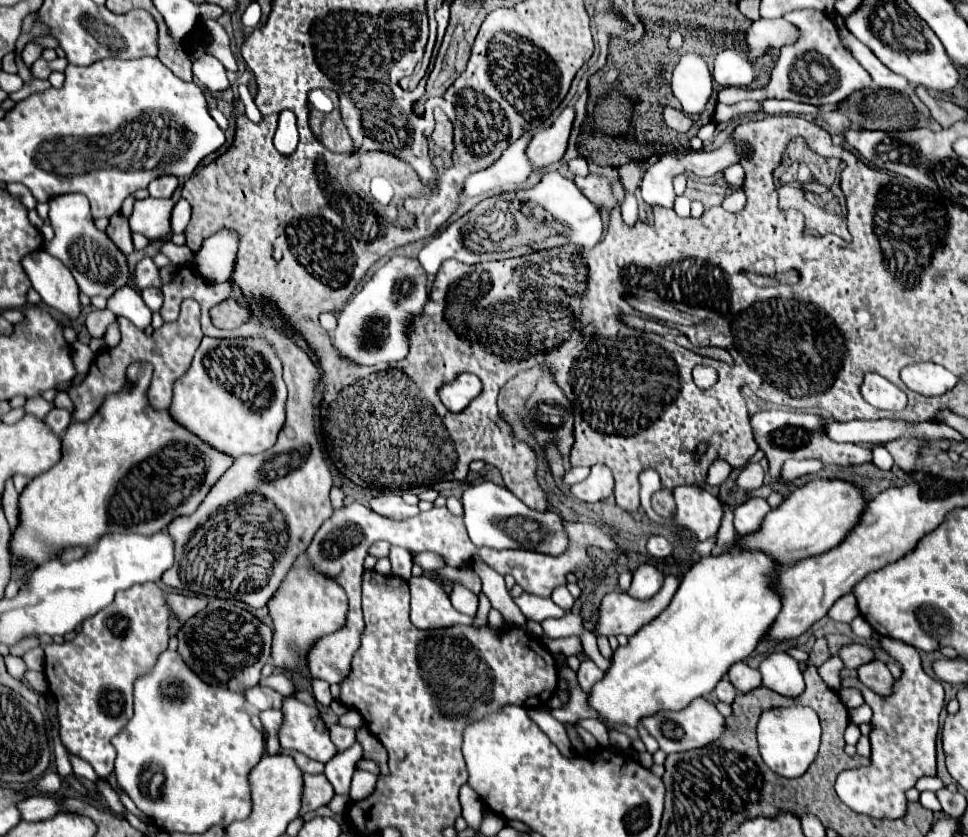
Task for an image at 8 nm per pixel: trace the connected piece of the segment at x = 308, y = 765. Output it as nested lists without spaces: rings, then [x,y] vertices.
[[[282,749],[282,753],[288,753],[288,755],[292,755],[294,759],[296,759],[296,765],[304,771],[304,773],[324,773],[324,765],[322,763],[316,763],[314,759],[308,759],[306,755],[302,755],[302,753],[298,753],[298,751],[284,751]]]

